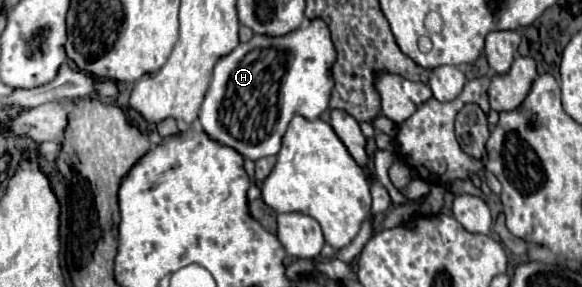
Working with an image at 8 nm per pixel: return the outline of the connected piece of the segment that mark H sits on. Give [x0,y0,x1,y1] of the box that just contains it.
[199,17,337,161]

